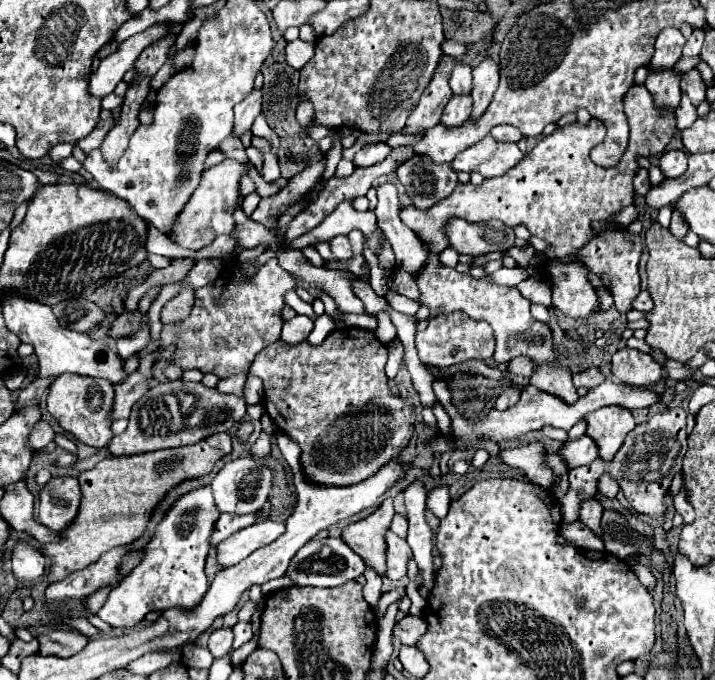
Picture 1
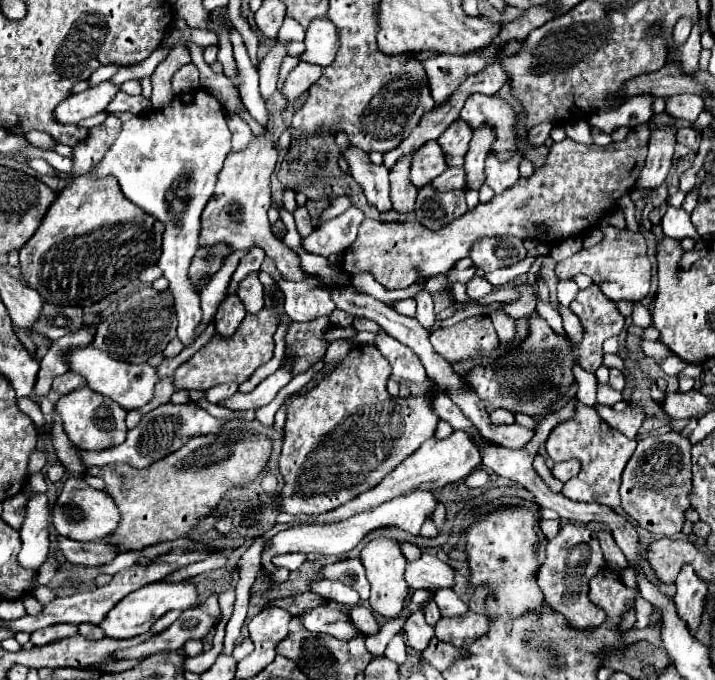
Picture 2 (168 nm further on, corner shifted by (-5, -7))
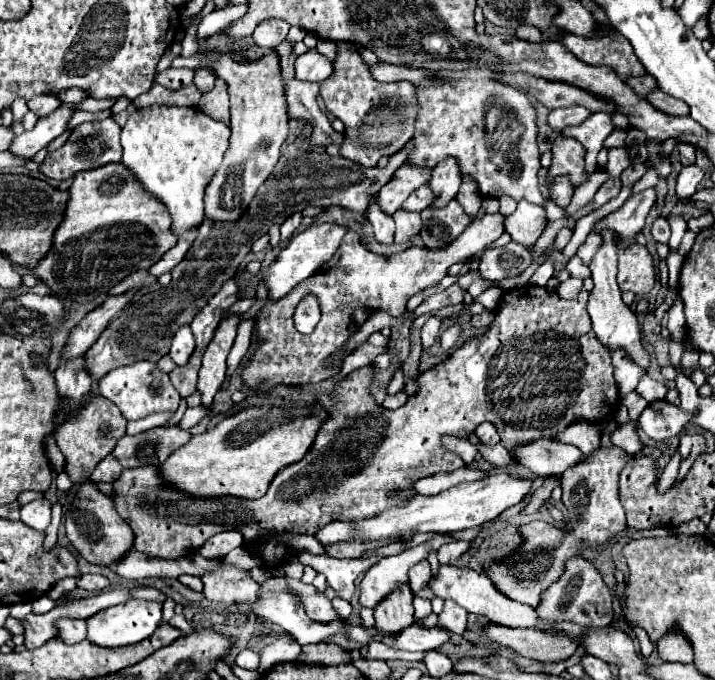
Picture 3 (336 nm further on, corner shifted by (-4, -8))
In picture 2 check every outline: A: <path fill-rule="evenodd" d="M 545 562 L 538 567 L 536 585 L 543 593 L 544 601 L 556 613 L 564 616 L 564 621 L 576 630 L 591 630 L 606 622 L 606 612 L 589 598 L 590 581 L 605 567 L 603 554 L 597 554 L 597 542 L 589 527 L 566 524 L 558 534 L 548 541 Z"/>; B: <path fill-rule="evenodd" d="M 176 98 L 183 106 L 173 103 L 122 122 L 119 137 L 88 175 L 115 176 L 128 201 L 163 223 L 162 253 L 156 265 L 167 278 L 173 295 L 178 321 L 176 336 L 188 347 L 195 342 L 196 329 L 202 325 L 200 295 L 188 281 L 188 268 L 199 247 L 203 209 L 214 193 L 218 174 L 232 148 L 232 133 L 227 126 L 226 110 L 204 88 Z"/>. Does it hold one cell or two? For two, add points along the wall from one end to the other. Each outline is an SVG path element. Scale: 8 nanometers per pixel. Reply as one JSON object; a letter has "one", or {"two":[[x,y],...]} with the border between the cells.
{"A":"one","B":"one"}

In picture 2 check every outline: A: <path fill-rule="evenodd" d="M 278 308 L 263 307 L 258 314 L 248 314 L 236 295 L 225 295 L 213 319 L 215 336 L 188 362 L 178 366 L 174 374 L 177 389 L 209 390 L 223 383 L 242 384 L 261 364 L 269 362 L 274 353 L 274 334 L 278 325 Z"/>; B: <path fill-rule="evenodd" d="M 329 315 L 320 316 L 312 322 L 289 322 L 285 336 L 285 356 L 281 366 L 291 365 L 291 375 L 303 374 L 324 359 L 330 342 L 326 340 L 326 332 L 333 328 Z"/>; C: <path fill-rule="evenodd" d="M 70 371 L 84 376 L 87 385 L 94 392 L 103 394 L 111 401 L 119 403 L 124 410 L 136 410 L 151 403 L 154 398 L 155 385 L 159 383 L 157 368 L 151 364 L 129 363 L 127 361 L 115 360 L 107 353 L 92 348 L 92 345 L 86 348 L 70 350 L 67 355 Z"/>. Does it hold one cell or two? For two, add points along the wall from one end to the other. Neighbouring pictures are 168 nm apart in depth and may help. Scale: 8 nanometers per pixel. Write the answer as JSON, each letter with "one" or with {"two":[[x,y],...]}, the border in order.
{"A":{"two":[[247,312],[233,335],[223,337],[216,333]]},"B":"one","C":"one"}

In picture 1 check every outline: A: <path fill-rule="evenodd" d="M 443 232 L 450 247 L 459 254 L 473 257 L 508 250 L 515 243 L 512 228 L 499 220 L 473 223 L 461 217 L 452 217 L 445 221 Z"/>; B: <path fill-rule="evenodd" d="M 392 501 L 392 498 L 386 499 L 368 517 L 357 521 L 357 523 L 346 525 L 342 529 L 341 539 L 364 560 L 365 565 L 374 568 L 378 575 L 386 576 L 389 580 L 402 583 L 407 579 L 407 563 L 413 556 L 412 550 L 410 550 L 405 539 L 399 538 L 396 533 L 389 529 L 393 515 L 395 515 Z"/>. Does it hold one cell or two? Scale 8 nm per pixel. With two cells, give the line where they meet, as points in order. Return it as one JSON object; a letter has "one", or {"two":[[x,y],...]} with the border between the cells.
{"A":"one","B":{"two":[[388,527],[384,533],[385,575]]}}

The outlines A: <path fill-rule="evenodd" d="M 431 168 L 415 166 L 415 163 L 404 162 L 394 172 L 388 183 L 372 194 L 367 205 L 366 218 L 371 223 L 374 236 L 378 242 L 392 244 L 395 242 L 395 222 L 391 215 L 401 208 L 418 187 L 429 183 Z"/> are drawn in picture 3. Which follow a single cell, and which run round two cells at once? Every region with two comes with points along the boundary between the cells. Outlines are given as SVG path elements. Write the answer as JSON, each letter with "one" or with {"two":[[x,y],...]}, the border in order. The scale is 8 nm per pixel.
{"A":{"two":[[377,194],[378,206],[390,215]]}}

